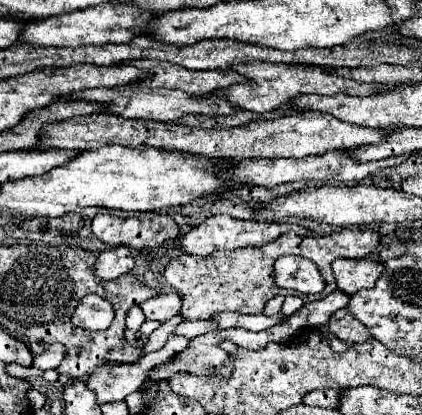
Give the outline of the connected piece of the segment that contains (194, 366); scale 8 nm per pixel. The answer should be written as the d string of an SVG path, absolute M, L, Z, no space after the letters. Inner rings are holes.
M222 330L196 336L189 341L184 351L176 354L168 363L154 366L148 378L168 380L174 374L203 375L208 371L207 366L220 368L226 361L227 354L218 346L218 338L224 338Z

